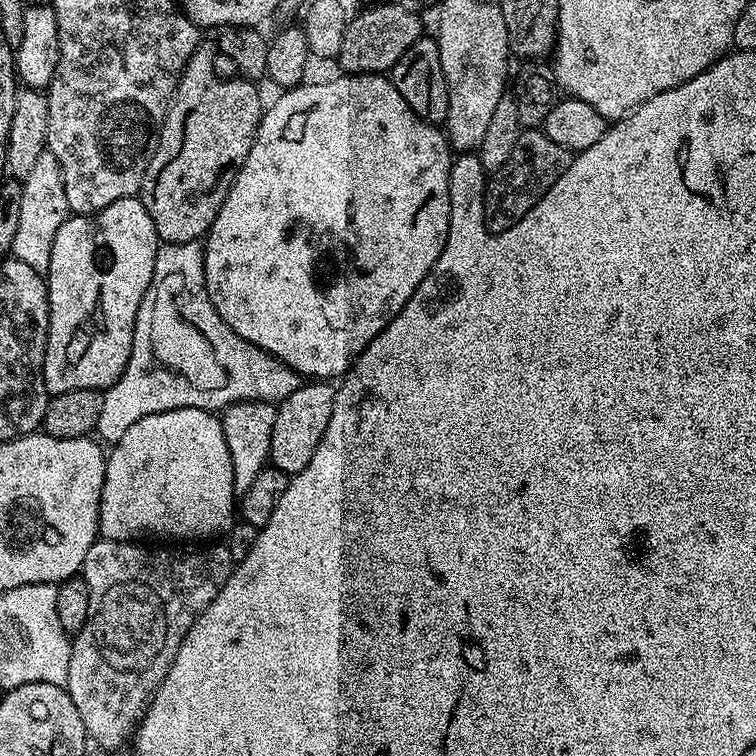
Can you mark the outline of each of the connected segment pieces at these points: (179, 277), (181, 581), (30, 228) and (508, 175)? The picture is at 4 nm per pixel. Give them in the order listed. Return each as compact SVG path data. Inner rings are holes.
M200 240L181 244L161 243L150 286L138 306L128 365L118 382L114 382L104 392L102 415L98 418L95 435L101 441L115 442L122 438L122 434L126 434L126 430L130 430L130 426L134 426L134 422L138 422L138 418L146 418L146 414L162 414L166 410L179 408L221 410L229 407L222 412L222 423L234 470L234 486L237 493L242 494L269 463L270 434L274 434L276 405L290 398L290 394L294 394L301 383L301 376L293 368L283 364L271 352L238 338L238 334L234 334L234 330L222 322L204 285L203 243Z
M97 538L90 546L90 550L84 559L82 569L82 578L88 587L90 594L90 614L86 614L86 626L82 626L80 632L75 633L72 640L72 653L70 654L70 674L66 691L68 697L74 702L74 706L78 710L78 714L82 718L82 726L84 731L93 745L97 744L100 748L112 752L115 748L123 749L125 745L131 741L136 735L136 729L140 726L140 721L144 719L144 713L148 711L148 705L152 699L152 693L160 687L164 681L164 675L170 670L170 666L174 662L174 658L178 654L178 650L182 646L182 638L186 638L186 634L190 630L190 626L199 618L201 612L206 606L210 606L210 602L214 602L214 598L222 590L224 583L228 581L234 567L233 561L228 561L228 552L224 548L208 548L212 546L204 546L200 552L200 556L179 556L176 552L171 552L168 546L145 546L140 542L125 542L122 540L106 540Z
M47 150L30 166L28 175L22 180L22 198L18 210L18 234L14 234L14 246L11 255L15 259L26 262L30 270L44 274L50 266L50 250L54 246L54 234L70 218L66 202L66 186L64 175L60 169L58 158Z
M521 131L520 140L514 142L511 161L487 181L484 190L484 221L488 231L499 234L517 227L527 217L524 215L551 193L554 182L572 164L572 157L573 153L558 146L544 131Z

